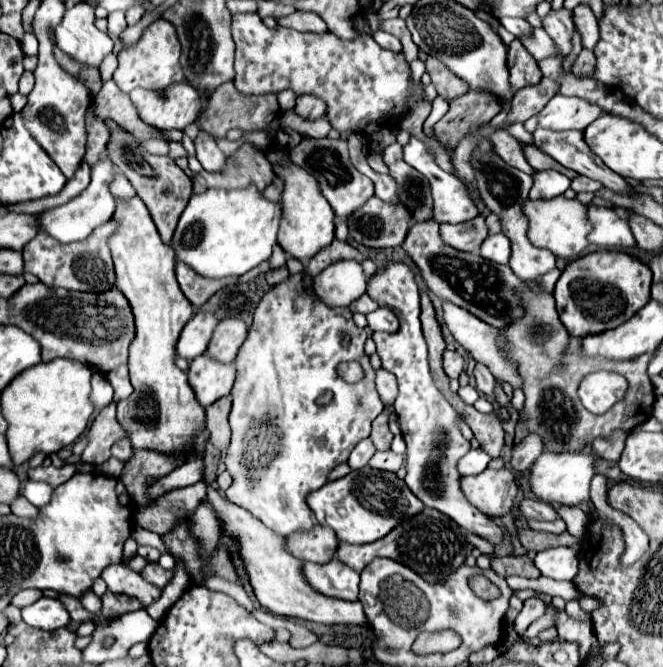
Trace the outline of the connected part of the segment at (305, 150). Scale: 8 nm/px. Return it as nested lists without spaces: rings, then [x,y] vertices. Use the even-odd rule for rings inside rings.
[[[302,138],[302,142],[290,152],[290,160],[296,166],[310,172],[318,180],[322,196],[328,200],[328,204],[332,206],[332,210],[340,218],[346,218],[348,214],[352,214],[352,210],[360,208],[370,196],[374,196],[372,182],[364,174],[360,174],[356,170],[356,166],[352,164],[346,140],[340,140],[340,138],[318,138],[318,140],[316,138]]]

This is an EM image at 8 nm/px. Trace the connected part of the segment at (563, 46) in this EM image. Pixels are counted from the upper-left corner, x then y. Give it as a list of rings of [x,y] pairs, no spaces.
[[[562,8],[562,10],[552,10],[548,16],[542,18],[542,28],[548,32],[548,36],[554,40],[554,46],[558,48],[560,54],[568,54],[572,50],[570,38],[574,32],[574,22],[572,22],[572,12]]]

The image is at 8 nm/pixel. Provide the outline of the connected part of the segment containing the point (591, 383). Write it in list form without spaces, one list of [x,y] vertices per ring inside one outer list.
[[[594,372],[582,380],[578,396],[588,412],[605,414],[624,398],[627,389],[628,382],[622,375],[616,372]]]

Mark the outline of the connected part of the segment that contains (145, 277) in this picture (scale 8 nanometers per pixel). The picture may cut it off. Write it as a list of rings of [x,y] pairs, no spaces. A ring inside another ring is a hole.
[[[136,196],[130,200],[130,204],[116,206],[116,212],[112,216],[116,222],[120,222],[120,230],[110,238],[110,250],[116,266],[116,286],[118,290],[128,298],[134,324],[136,324],[136,336],[130,344],[130,382],[134,386],[134,392],[118,402],[118,422],[126,430],[130,442],[134,448],[152,446],[154,450],[184,450],[184,444],[192,444],[192,450],[196,450],[194,456],[204,454],[204,444],[208,438],[192,438],[200,426],[204,426],[204,408],[196,400],[196,394],[188,382],[188,374],[176,366],[176,342],[180,338],[182,328],[194,314],[194,306],[184,298],[176,276],[174,276],[174,250],[166,246],[160,240],[160,234],[148,214],[148,208],[144,202]]]

